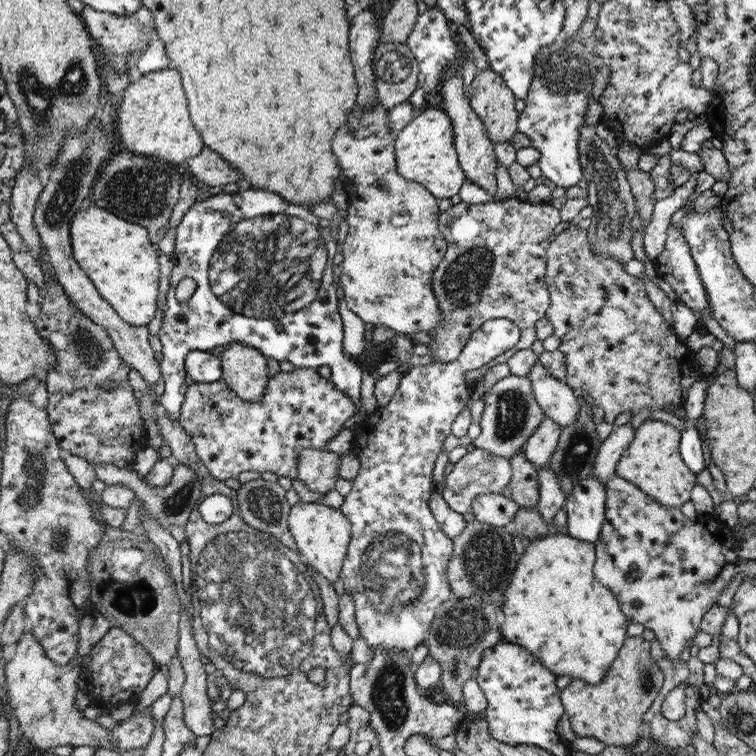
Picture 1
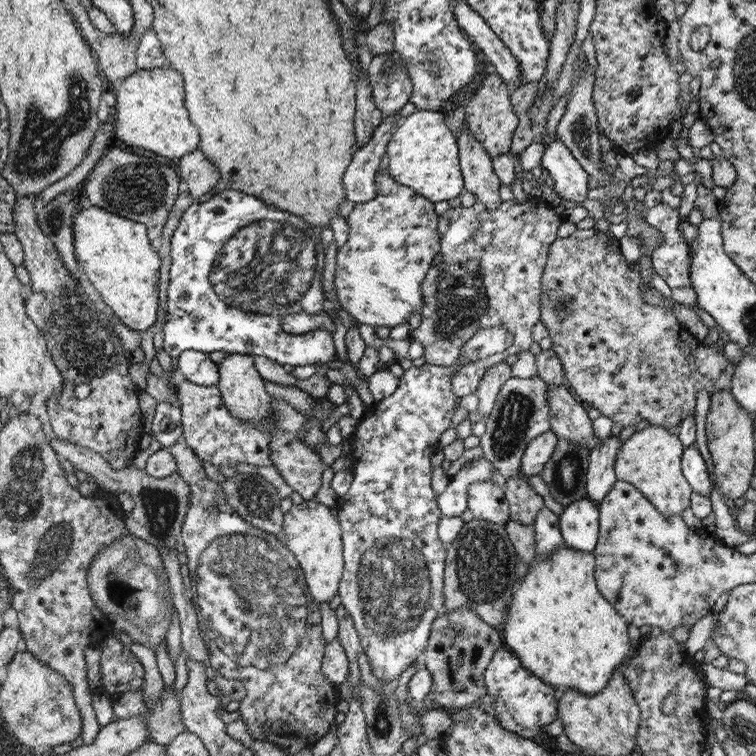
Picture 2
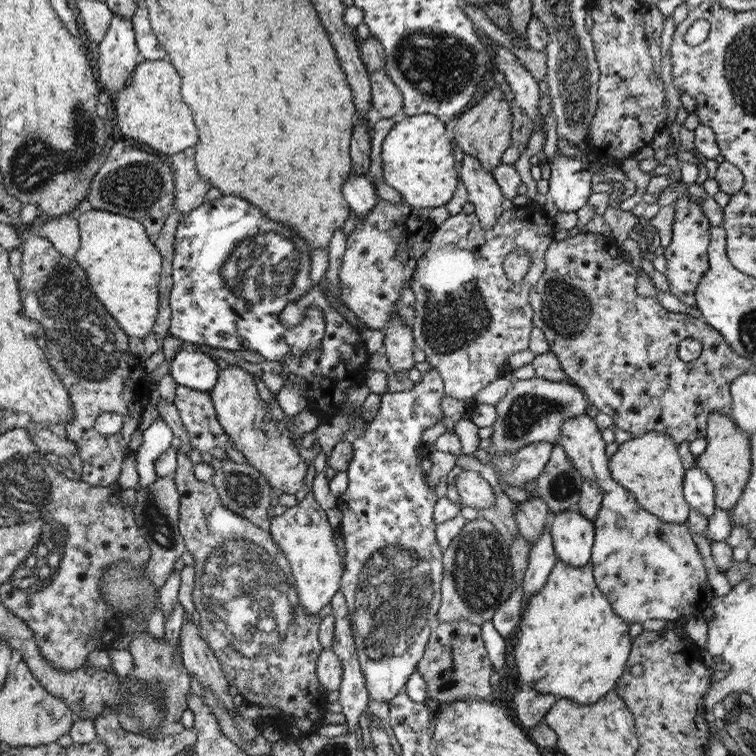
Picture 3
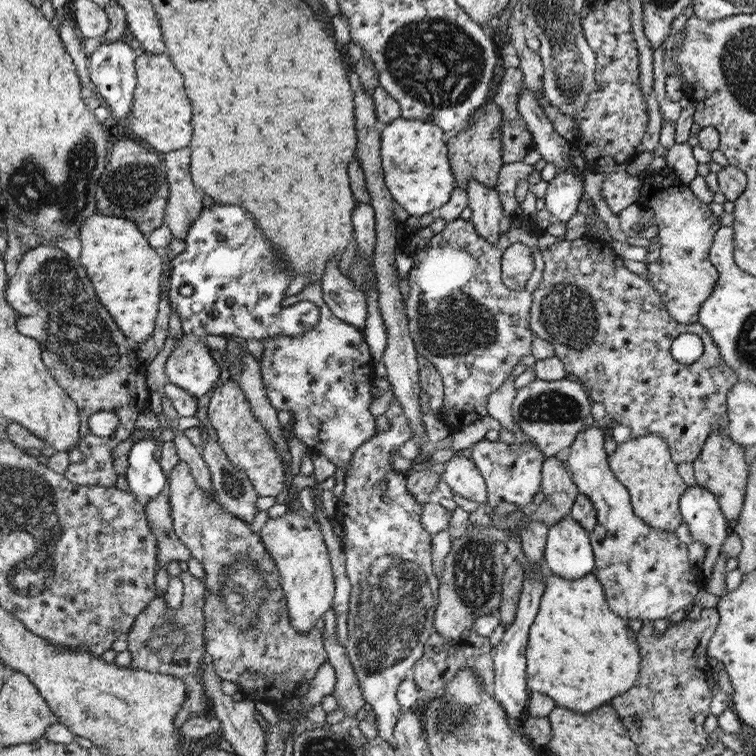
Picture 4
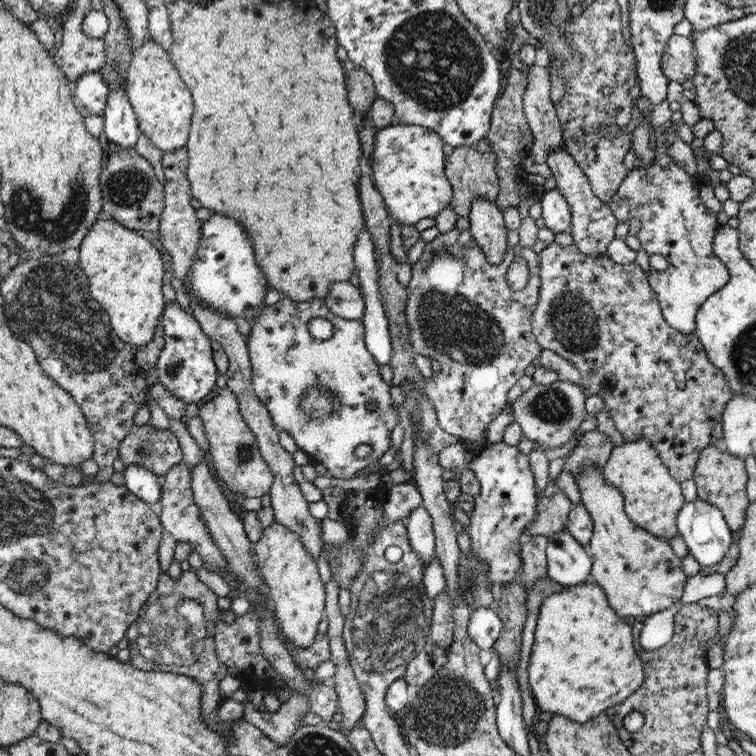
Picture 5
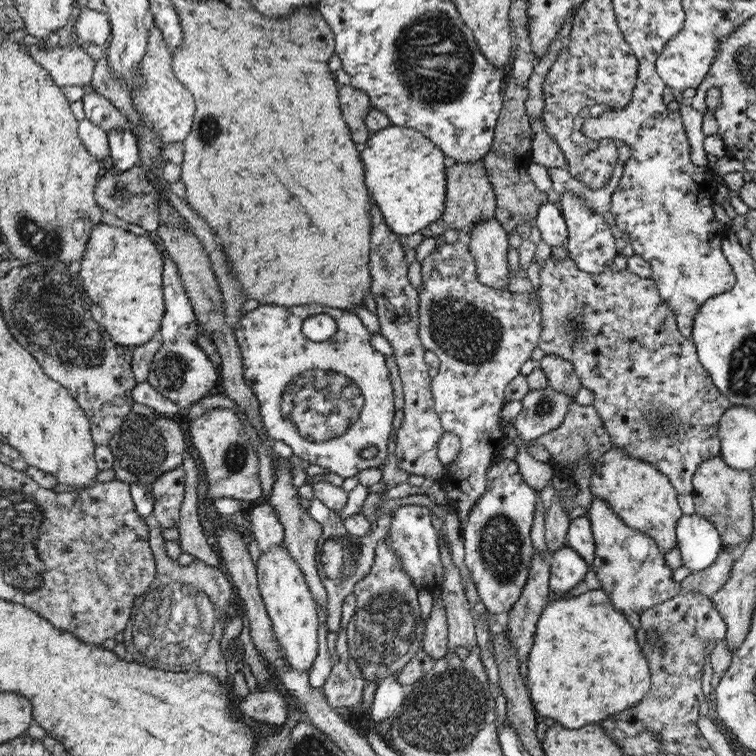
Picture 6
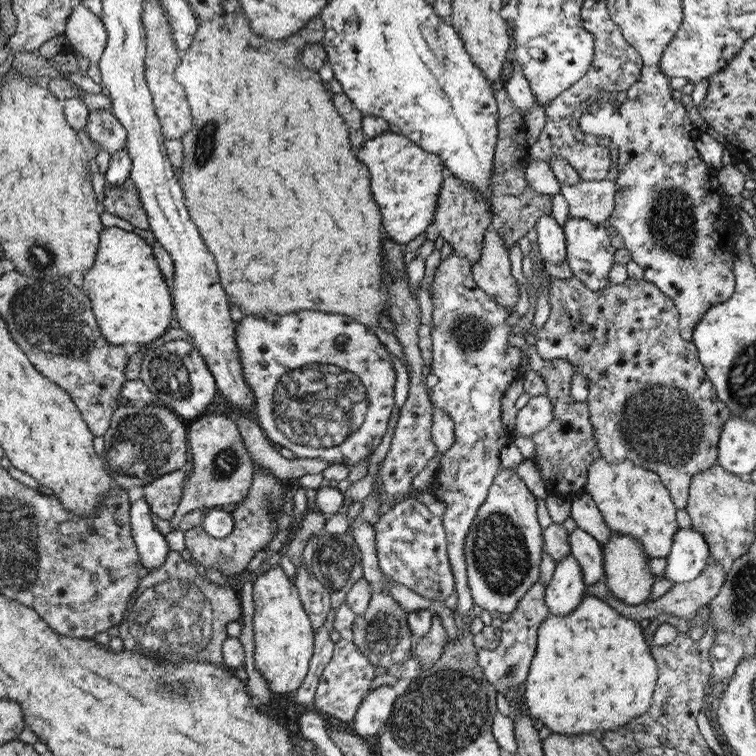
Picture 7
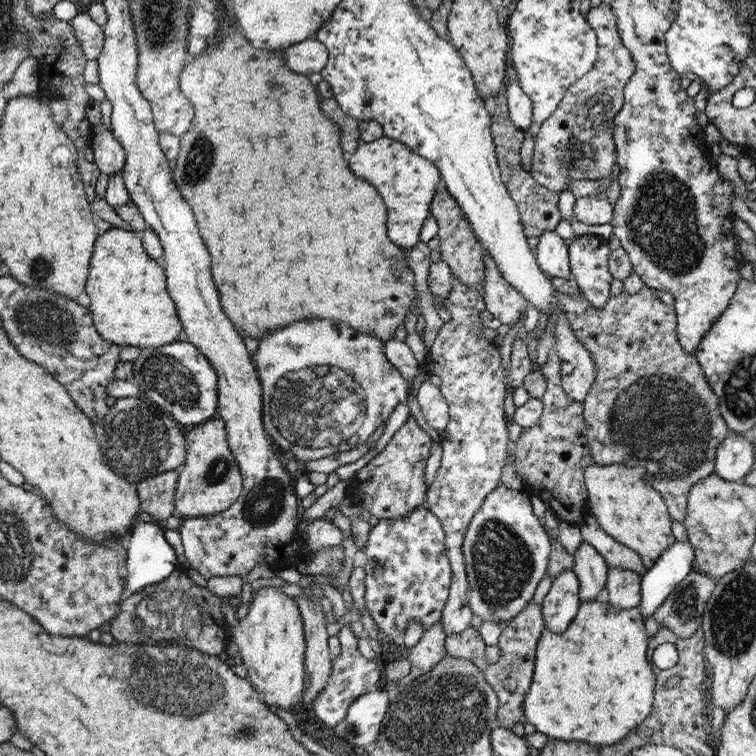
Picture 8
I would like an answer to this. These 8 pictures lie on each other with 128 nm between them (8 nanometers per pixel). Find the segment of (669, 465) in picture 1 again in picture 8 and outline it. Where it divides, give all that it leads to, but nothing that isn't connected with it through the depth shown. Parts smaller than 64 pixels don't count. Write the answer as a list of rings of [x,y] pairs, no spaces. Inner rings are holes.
[[[596,463],[584,471],[590,512],[603,529],[619,544],[634,550],[647,569],[676,541],[670,528],[673,518],[664,497],[645,478],[644,467],[629,467],[622,463],[608,466]]]

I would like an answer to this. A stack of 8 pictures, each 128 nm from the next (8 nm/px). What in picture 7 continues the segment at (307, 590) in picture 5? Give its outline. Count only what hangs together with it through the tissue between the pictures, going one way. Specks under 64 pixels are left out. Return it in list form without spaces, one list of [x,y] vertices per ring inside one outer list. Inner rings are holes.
[[[272,566],[253,579],[255,668],[266,680],[271,693],[288,698],[307,676],[314,652],[315,630],[300,602],[295,583],[284,574],[282,566]]]

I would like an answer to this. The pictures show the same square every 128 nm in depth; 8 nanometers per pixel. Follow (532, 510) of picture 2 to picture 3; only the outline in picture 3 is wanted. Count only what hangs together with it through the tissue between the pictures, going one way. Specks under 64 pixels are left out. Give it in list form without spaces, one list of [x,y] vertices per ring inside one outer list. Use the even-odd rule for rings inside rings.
[[[534,495],[533,497],[519,502],[514,513],[519,534],[530,546],[536,543],[538,537],[543,533],[549,508],[547,502],[542,498]]]

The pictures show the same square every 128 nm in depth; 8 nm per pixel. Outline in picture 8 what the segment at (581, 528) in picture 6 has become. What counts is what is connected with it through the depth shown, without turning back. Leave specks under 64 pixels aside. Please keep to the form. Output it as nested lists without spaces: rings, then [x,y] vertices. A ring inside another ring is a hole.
[[[582,542],[574,552],[573,572],[580,584],[580,602],[596,601],[596,596],[605,588],[608,575],[606,560],[592,548],[592,545]]]

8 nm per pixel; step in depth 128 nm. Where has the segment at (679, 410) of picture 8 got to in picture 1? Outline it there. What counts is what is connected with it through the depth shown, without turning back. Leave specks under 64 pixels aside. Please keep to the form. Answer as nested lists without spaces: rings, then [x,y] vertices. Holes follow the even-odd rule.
[[[572,220],[570,227],[561,232],[559,236],[556,235],[547,248],[545,283],[550,293],[551,303],[545,317],[552,323],[554,336],[558,336],[560,339],[559,350],[565,354],[567,376],[564,378],[564,381],[570,388],[582,392],[593,399],[594,405],[600,406],[604,410],[604,420],[608,423],[614,423],[617,416],[628,410],[633,410],[634,414],[643,408],[651,408],[652,410],[662,409],[667,412],[673,412],[674,409],[684,405],[688,390],[690,390],[694,379],[696,379],[695,366],[698,365],[696,353],[688,348],[686,340],[676,337],[673,325],[656,310],[656,307],[648,298],[642,278],[628,274],[621,262],[608,254],[597,254],[597,252],[590,250],[586,236],[587,232],[578,227],[575,220]]]

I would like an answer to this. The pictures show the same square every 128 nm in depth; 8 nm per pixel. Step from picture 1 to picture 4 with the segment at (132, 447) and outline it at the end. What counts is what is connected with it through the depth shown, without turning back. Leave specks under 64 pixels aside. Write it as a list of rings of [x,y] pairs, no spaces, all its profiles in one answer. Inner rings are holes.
[[[41,243],[23,254],[17,271],[8,284],[6,297],[19,316],[17,324],[20,324],[20,328],[24,328],[24,336],[32,336],[39,342],[43,349],[43,363],[70,394],[82,414],[79,428],[81,435],[75,450],[75,455],[80,458],[82,464],[78,466],[80,468],[78,474],[66,474],[68,480],[77,485],[115,486],[118,475],[112,462],[112,450],[130,436],[140,412],[149,408],[150,390],[146,388],[147,367],[146,364],[140,364],[140,359],[136,358],[139,344],[128,339],[115,323],[111,313],[100,306],[92,282],[79,259],[70,258],[55,244]],[[100,410],[110,410],[119,416],[118,429],[110,437],[94,435],[88,427],[88,418]]]

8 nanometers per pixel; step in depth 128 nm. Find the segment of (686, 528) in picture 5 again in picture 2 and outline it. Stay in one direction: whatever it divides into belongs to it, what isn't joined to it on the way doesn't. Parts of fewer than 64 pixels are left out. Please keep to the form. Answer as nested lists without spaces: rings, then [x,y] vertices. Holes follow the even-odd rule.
[[[691,444],[691,447],[683,449],[681,469],[694,492],[710,496],[714,483],[710,483],[706,463],[704,463],[700,451],[698,451],[697,444]]]

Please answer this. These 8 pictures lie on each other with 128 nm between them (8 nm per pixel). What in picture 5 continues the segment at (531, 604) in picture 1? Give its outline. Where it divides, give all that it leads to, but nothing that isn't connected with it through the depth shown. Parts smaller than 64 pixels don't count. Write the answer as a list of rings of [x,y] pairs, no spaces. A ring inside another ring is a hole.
[[[589,580],[568,586],[543,600],[527,667],[528,682],[538,710],[562,714],[570,720],[583,723],[598,716],[602,710],[626,700],[644,684],[646,677],[642,659],[633,645],[633,628],[625,618],[616,615],[607,602],[606,593],[595,582]]]

